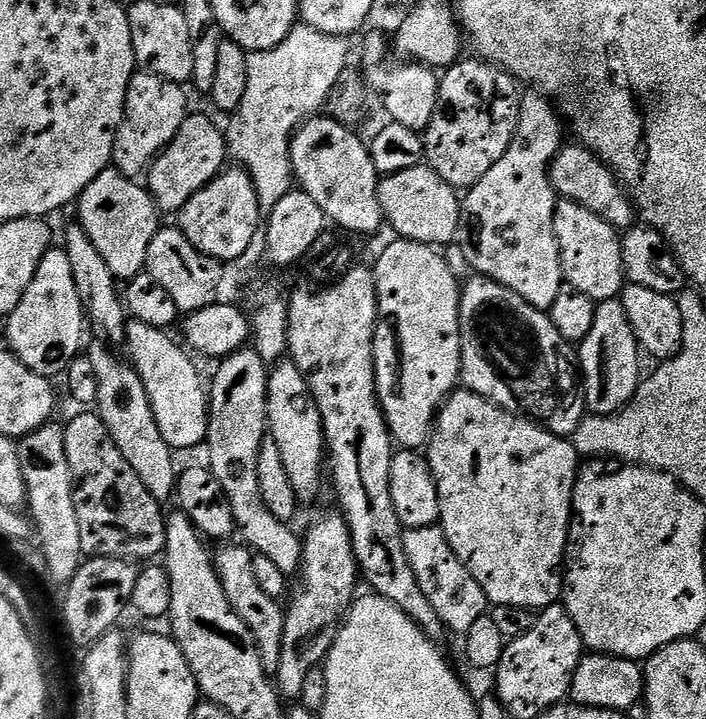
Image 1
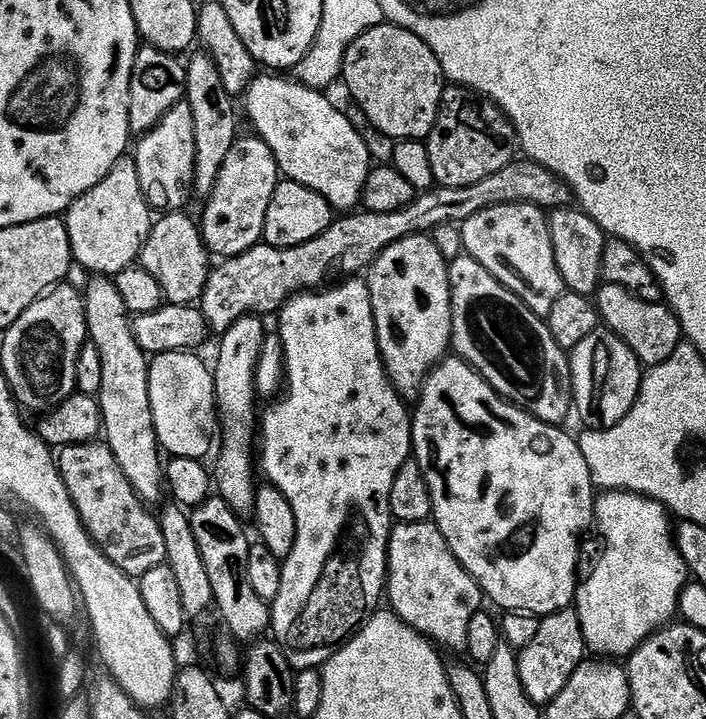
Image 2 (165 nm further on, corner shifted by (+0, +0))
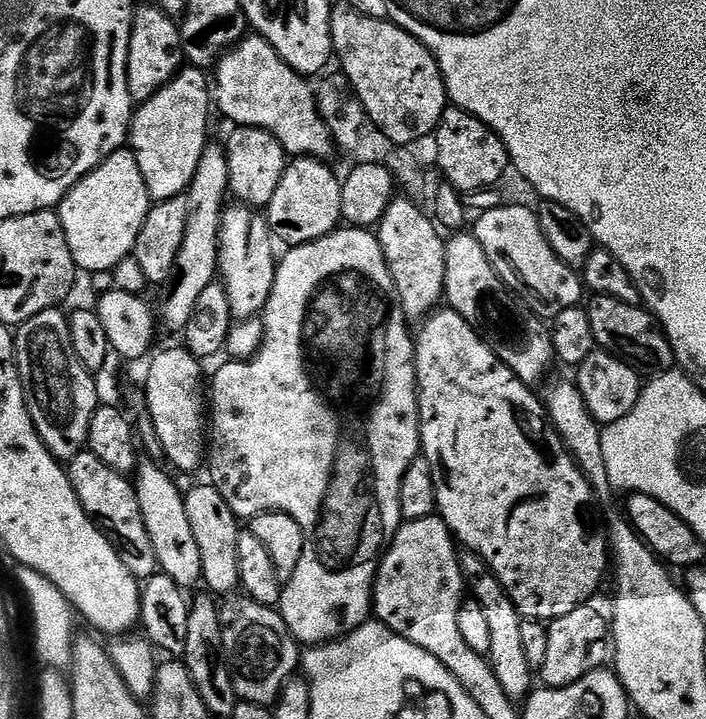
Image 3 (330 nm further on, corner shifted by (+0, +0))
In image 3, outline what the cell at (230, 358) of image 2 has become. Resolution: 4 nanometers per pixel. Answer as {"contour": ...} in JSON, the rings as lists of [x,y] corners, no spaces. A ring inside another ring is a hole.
{"contour":[[[248,206],[225,207],[220,222],[220,267],[219,279],[228,298],[228,311],[236,320],[247,316],[260,316],[268,304],[276,281],[278,256],[272,253],[274,237],[268,221]]]}

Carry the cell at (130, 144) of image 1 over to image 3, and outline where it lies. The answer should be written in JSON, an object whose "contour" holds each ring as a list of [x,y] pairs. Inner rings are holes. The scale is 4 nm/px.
{"contour":[[[137,7],[132,22],[132,37],[128,43],[128,93],[133,101],[143,102],[167,84],[182,67],[180,29],[177,21],[160,8]]]}

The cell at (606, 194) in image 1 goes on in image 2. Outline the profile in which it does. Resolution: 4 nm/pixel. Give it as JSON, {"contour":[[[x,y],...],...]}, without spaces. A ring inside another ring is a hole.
{"contour":[[[517,158],[497,174],[492,174],[472,186],[442,188],[433,186],[421,191],[406,206],[389,212],[356,210],[333,219],[332,225],[318,238],[302,242],[293,248],[275,248],[263,242],[237,256],[227,257],[211,269],[206,290],[198,307],[213,333],[222,334],[244,316],[279,313],[289,299],[299,293],[319,289],[329,282],[356,278],[383,254],[394,242],[407,236],[430,234],[438,226],[461,224],[482,209],[504,204],[532,204],[545,210],[567,208],[574,197],[558,174],[546,170],[527,158]]]}

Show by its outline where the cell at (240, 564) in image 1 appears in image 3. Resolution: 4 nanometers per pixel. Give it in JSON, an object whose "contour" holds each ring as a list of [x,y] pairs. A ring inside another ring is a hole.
{"contour":[[[208,482],[198,485],[197,488],[187,489],[184,502],[194,539],[198,542],[202,580],[205,585],[208,583],[207,591],[212,594],[237,591],[240,588],[238,538],[242,528],[241,525],[236,525],[238,517],[232,511],[231,504],[228,504],[218,489]]]}

